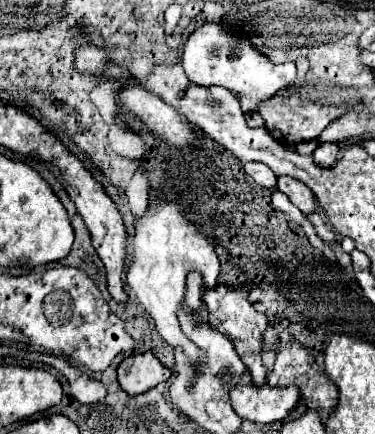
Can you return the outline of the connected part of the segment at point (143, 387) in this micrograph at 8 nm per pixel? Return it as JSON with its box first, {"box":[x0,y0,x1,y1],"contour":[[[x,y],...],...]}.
{"box":[118,352,172,396],"contour":[[[152,352],[128,356],[118,366],[118,382],[130,396],[144,394],[160,382],[166,382],[170,376],[172,370],[162,366]]]}

